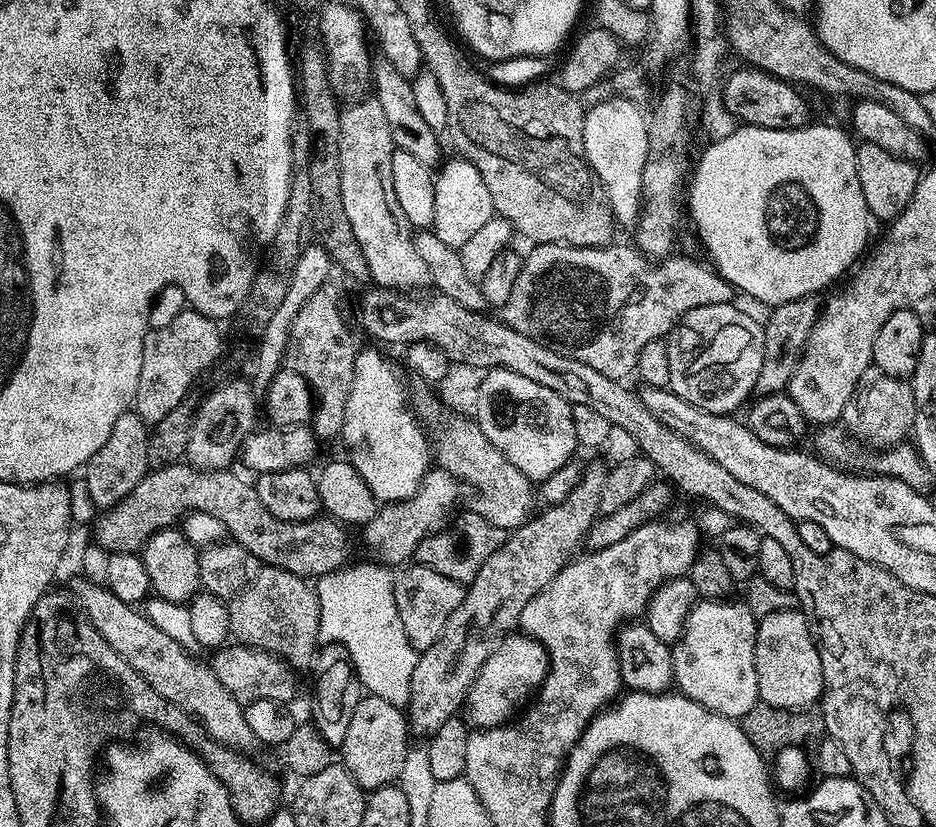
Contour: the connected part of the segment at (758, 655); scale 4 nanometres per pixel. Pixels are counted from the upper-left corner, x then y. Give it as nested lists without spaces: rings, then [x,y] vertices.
[[[803,611],[779,612],[759,617],[756,625],[754,666],[760,699],[775,708],[808,710],[824,695],[820,645]]]

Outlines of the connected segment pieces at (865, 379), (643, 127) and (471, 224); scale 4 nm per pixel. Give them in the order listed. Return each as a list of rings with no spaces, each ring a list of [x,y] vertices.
[[[873,366],[858,378],[858,386],[854,386],[850,402],[846,402],[842,424],[857,440],[869,446],[891,446],[909,439],[915,413],[911,383]]]
[[[609,96],[595,101],[583,120],[583,150],[589,168],[604,189],[613,219],[628,227],[635,225],[640,214],[642,171],[649,141],[647,115],[636,103],[631,97]]]
[[[445,159],[435,173],[434,222],[431,231],[435,232],[438,238],[442,238],[446,246],[459,250],[462,242],[467,242],[481,226],[490,222],[494,215],[494,202],[490,198],[490,189],[487,188],[486,182],[482,182],[482,174],[478,174],[476,167],[466,159],[455,159]]]

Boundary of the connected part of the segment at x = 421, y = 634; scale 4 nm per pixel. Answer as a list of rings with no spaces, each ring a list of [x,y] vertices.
[[[413,563],[404,570],[404,573],[396,576],[394,602],[398,606],[398,618],[402,618],[406,638],[410,638],[417,653],[421,653],[434,646],[446,626],[446,618],[450,618],[450,614],[458,610],[466,588],[457,580],[446,578],[446,574],[438,574],[438,570],[430,570],[418,563]]]

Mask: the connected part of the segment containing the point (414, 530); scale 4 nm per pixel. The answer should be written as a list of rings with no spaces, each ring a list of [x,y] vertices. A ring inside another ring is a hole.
[[[439,466],[431,467],[420,480],[419,488],[408,499],[383,505],[363,527],[367,546],[379,561],[388,566],[407,563],[416,553],[416,548],[425,537],[441,531],[448,514],[458,498],[460,483],[456,477]]]

